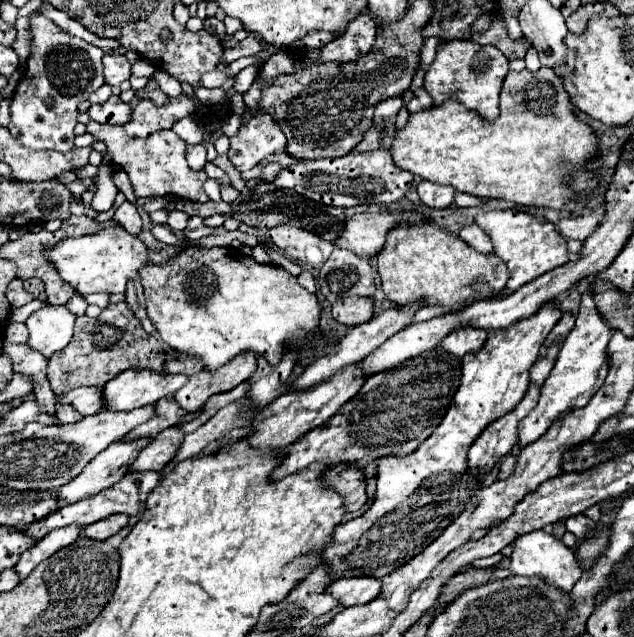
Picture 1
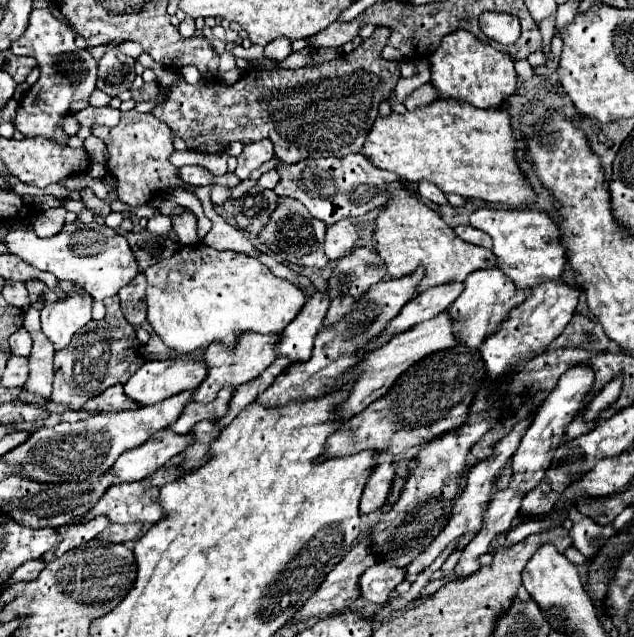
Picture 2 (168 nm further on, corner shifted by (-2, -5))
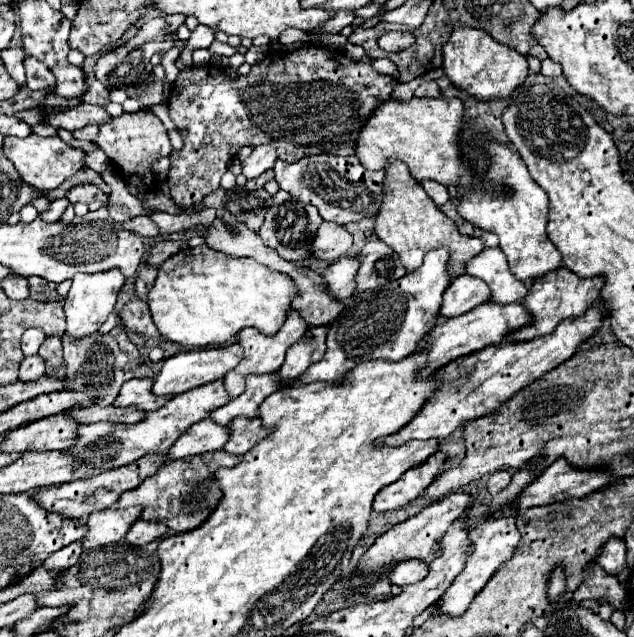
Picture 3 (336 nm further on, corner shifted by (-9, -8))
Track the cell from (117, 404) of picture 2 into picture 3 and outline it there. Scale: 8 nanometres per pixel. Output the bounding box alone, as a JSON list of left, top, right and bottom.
[114,378,170,412]

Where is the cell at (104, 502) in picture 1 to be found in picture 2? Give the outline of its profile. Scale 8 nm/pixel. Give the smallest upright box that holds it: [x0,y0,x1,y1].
[81,455,183,525]

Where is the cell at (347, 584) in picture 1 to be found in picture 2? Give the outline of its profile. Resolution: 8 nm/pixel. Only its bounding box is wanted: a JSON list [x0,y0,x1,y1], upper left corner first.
[361,565,405,603]

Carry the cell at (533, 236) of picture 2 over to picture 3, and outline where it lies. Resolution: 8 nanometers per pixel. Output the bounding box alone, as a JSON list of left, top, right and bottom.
[458,144,562,282]

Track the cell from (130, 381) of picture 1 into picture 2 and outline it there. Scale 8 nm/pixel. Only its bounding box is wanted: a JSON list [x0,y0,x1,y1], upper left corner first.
[125,359,205,405]

